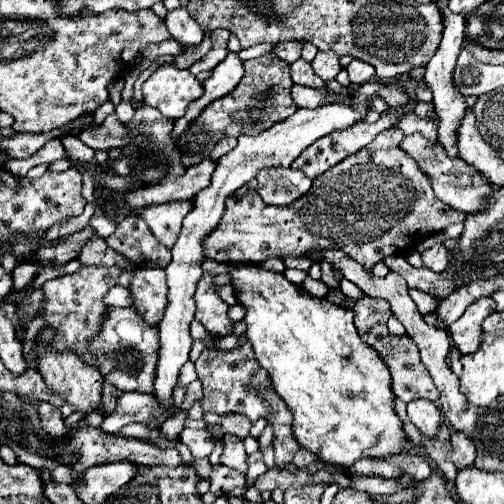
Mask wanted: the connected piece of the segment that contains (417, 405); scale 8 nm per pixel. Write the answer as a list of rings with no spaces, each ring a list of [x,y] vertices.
[[[413,400],[411,404],[407,404],[407,416],[411,424],[415,424],[415,428],[429,438],[435,438],[443,424],[441,410],[427,400]]]

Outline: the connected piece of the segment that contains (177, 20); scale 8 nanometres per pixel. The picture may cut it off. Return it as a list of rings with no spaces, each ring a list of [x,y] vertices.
[[[179,6],[171,12],[167,12],[165,16],[165,24],[169,34],[181,42],[181,44],[199,44],[203,40],[203,28],[199,26],[199,22],[195,22],[195,18],[187,12],[185,6]]]

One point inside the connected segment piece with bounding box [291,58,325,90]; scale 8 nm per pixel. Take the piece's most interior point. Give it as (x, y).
(302, 72)

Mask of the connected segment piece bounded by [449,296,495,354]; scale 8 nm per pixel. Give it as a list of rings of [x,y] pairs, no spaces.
[[[491,296],[475,300],[465,314],[449,326],[451,338],[461,354],[471,354],[481,346],[483,340],[483,320],[495,312],[495,300]]]

